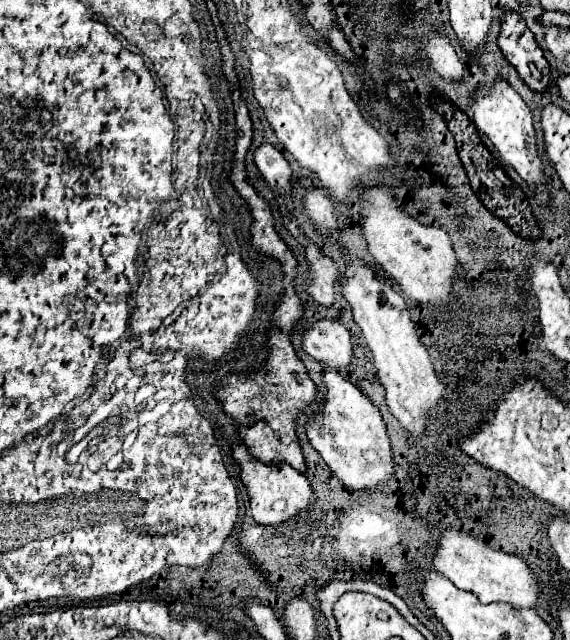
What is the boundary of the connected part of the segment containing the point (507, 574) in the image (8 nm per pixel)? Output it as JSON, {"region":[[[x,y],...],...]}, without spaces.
{"region":[[[444,529],[434,555],[434,569],[448,575],[448,579],[462,591],[472,591],[482,603],[504,601],[514,607],[536,607],[538,605],[538,579],[530,567],[516,555],[490,549],[484,541],[460,531]]]}

